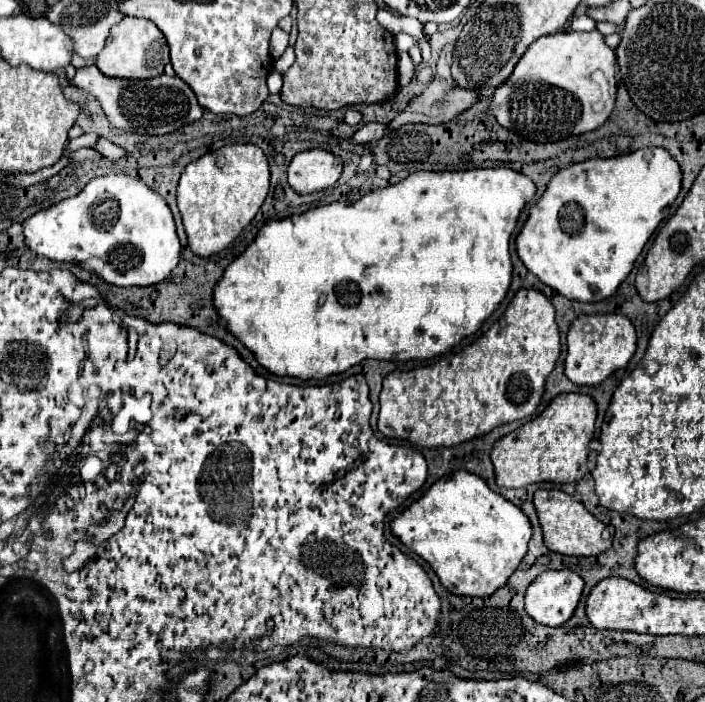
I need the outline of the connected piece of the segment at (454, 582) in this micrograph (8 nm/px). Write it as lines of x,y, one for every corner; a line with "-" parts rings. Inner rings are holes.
464,469
438,479
422,497
406,507
390,523
392,533
416,555
420,555
438,575
440,583
454,595
478,595
486,597
500,589
508,577
516,571
526,555
528,541
532,537
532,525
520,507
510,503
500,493
494,493
486,481

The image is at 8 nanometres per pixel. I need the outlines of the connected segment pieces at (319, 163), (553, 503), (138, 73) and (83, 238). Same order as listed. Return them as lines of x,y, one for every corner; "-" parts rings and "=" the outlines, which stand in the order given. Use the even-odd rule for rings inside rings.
308,149
294,155
288,165
288,183
300,193
308,195
332,187
342,173
342,159
324,149
=
538,489
532,501
542,525
544,543
550,551
572,555
572,557
588,557
588,555
600,555
610,547
610,539
602,537
602,533
606,531
606,525
600,523
580,501
572,499
572,495
560,489
550,489
550,491
=
124,17
110,29
102,53
96,57
96,67
114,79
150,79
164,73
164,65
170,61
168,45
162,31
148,19
=
112,173
106,177
90,179
88,185
74,197
68,197
48,209
38,211
24,223
26,245
42,257
60,263
78,263
82,269
100,275
104,281
116,287
150,287
166,277
180,261
180,241
170,207
158,191
150,189
140,177
124,173

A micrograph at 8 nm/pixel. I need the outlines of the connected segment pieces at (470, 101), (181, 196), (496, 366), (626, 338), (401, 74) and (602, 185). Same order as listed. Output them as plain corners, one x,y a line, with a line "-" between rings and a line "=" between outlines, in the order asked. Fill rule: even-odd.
442,49
440,53
440,59
438,59
438,65
436,65
436,75
432,79
432,83
428,85
428,89
424,91
424,95
416,97
408,109
404,109
388,127
390,129
398,129
406,123
428,123
428,125
440,125
440,123
446,123
446,121
452,121
454,117
458,117
460,113
464,113
466,109
470,109
474,103
478,103
480,95
478,91
470,91
470,89
460,89
460,87
454,87
454,81
450,77
450,57
446,53
446,49
=
230,143
188,163
178,181
178,209
190,249
200,257
210,257
226,249
254,219
268,195
268,187
268,159
264,151
252,143
-
218,155
226,159
222,167
216,165
=
520,289
508,303
502,319
462,351
410,371
392,371
380,393
378,429
386,437
410,441
420,447
454,447
490,433
494,427
530,417
540,405
546,377
560,355
560,333
554,321
554,305
536,289
=
620,313
578,315
566,337
568,355
564,361
566,377
576,385
600,385
616,369
626,367
636,351
636,331
628,317
=
398,53
398,65
396,65
396,73
398,73
398,85
408,85
414,77
414,63
410,59
408,53
=
642,147
642,149
636,149
632,153
624,153
624,155
616,155
616,157
608,157
608,159
586,159
582,163
574,163
574,165
570,165
566,169
560,169
548,181
546,191
542,193
542,197
530,207
528,219
526,219
522,231
516,237
516,251
518,251
520,259
522,259
522,263
526,265
526,269
532,271
540,281
544,281
548,287
552,287
560,295
564,295
568,299
576,299
576,301
602,301
602,299
614,295
618,285
632,271
632,265
634,265
636,257
640,255
640,251
644,249
644,245
648,243
648,239
652,237
652,233
656,231
660,221
664,219
664,213
662,213
664,207
670,207
674,203
674,199
678,197
678,193
680,193
680,179
682,179
680,165
662,147

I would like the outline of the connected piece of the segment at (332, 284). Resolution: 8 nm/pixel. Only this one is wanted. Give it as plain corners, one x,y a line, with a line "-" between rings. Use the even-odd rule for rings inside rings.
498,167
498,169
468,169
468,171
420,171
412,173
404,181
376,189
366,193
354,203
334,201
316,209
308,209
306,213
284,217
278,221
268,221
256,235
256,239
224,269
220,281
214,287
212,303
218,317
226,323
226,329
240,339
256,357
256,361
266,367
274,375
282,377
298,377
298,379
326,379
328,375
338,375
348,371
352,365
364,359
380,359
380,361
412,361
412,359
432,359
450,347
454,347
460,337
476,333
484,319
492,315
492,311
504,299
510,279
512,279
512,263
508,253
508,243
512,229
522,213
526,201
530,201
536,193
534,183
516,173
514,169

